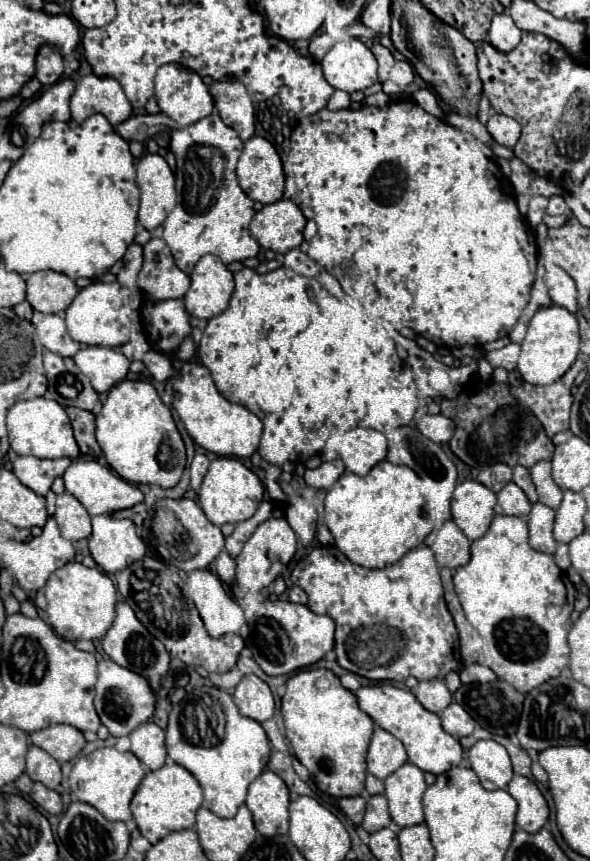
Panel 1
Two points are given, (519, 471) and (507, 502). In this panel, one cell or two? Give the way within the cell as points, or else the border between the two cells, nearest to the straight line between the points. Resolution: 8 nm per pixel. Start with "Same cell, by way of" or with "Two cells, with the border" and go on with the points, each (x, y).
Two cells, with the border (513, 481), (524, 491), (524, 494), (526, 494), (528, 500), (533, 505)

